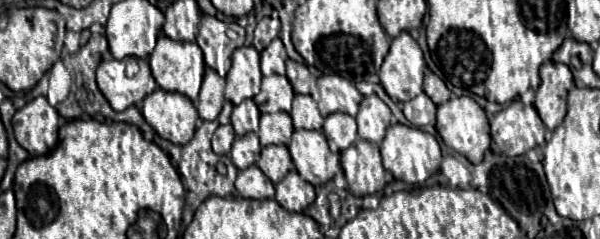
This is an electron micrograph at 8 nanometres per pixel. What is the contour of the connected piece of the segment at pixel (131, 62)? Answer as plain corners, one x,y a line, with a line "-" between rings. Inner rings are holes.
136,57
103,61
97,67
97,85
115,111
139,105
151,91
157,89
149,63

